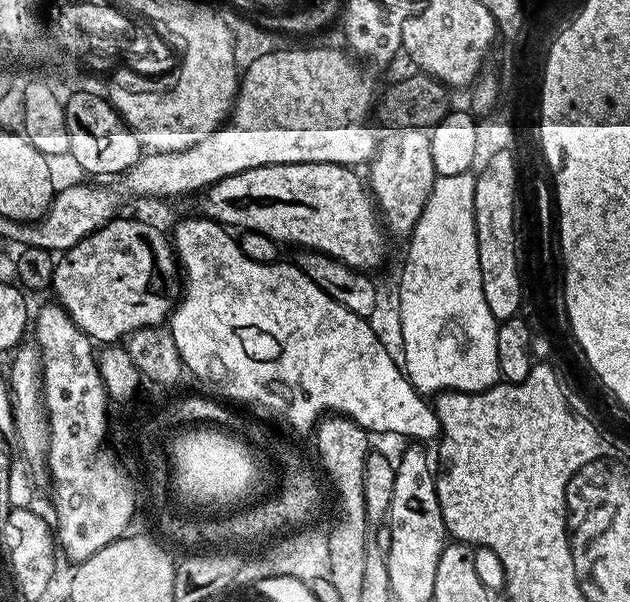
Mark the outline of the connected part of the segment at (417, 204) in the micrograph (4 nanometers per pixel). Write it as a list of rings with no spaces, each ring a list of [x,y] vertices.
[[[397,128],[379,141],[376,155],[367,169],[366,183],[387,231],[396,236],[411,237],[414,226],[428,205],[430,190],[437,174],[430,155],[430,135],[422,128]]]

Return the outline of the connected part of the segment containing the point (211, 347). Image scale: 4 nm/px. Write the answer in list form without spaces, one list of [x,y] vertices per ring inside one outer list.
[[[207,218],[200,220],[184,220],[174,232],[174,251],[179,267],[182,269],[182,295],[175,308],[172,309],[170,317],[170,331],[174,338],[174,346],[178,346],[178,354],[182,358],[185,369],[196,376],[201,376],[204,380],[209,380],[212,384],[220,387],[220,392],[225,401],[238,402],[241,400],[244,404],[249,404],[261,417],[274,422],[277,420],[280,424],[285,424],[288,428],[293,428],[296,432],[311,433],[315,429],[318,421],[329,415],[349,416],[358,426],[362,426],[369,434],[376,432],[393,432],[396,436],[406,437],[412,442],[435,441],[440,435],[440,423],[436,417],[436,409],[431,403],[428,404],[423,395],[416,391],[416,387],[408,381],[404,375],[404,369],[394,364],[393,359],[386,354],[385,347],[378,338],[374,336],[374,331],[368,325],[365,317],[358,314],[350,314],[346,306],[338,306],[330,294],[318,290],[318,286],[306,274],[297,268],[295,263],[277,262],[274,264],[263,264],[254,262],[242,254],[237,237],[223,224],[217,224],[216,221]]]

